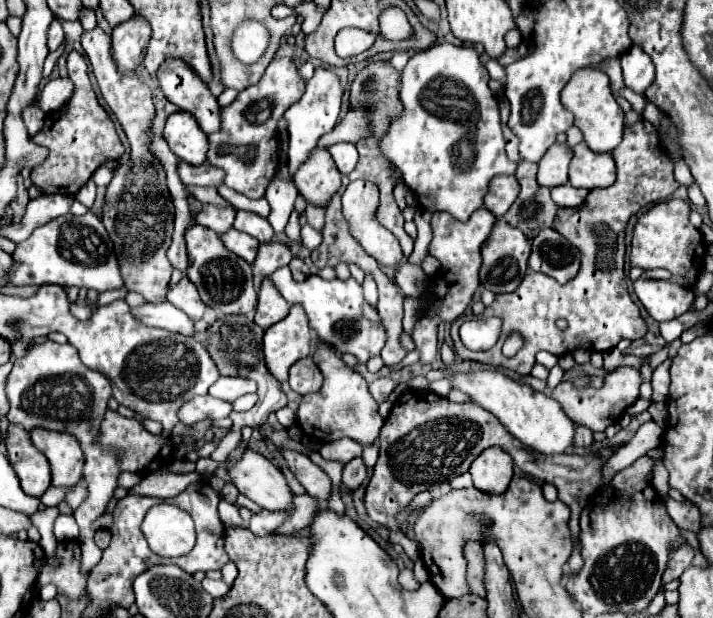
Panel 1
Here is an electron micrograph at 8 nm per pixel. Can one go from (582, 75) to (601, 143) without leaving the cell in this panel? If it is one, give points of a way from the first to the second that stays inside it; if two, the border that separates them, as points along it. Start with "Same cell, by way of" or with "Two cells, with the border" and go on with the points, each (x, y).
Same cell, by way of (587, 97)

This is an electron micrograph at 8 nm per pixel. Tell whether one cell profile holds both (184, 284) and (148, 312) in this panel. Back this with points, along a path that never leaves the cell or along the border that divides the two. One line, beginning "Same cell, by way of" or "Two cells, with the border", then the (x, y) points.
Two cells, with the border (166, 301), (184, 311), (194, 322)

